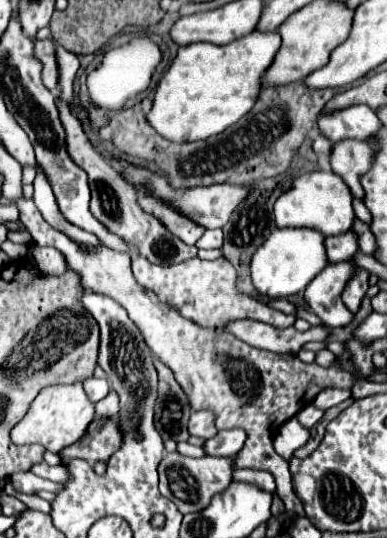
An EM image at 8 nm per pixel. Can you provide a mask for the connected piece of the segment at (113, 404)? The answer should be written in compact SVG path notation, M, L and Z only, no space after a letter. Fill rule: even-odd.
M111 390L107 398L103 398L101 402L95 404L95 408L97 408L97 418L99 420L111 420L111 418L115 418L117 412L119 412L119 398L117 398L117 394Z

